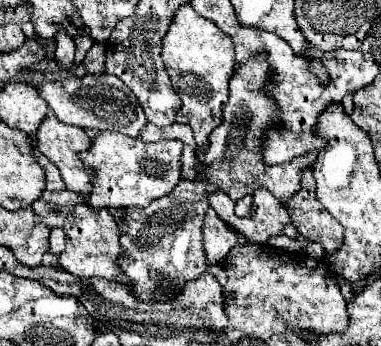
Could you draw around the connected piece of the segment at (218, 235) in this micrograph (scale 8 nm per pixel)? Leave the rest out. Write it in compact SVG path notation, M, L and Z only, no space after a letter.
M208 207L204 217L202 243L208 263L220 263L228 255L230 247L236 245L236 233L226 223L222 223L222 219L218 219L212 207Z

